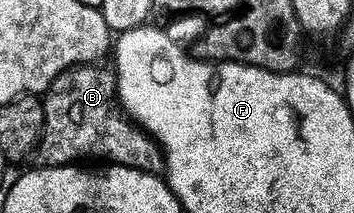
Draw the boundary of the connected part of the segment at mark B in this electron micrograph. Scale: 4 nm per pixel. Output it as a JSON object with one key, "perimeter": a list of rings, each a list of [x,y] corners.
{"perimeter":[[[82,66],[64,72],[58,80],[44,93],[45,134],[41,137],[39,156],[42,156],[44,167],[63,168],[76,165],[78,162],[108,162],[124,168],[134,168],[152,176],[161,176],[165,171],[165,154],[160,144],[149,136],[138,124],[130,120],[121,107],[117,96],[117,74],[112,67]]]}

